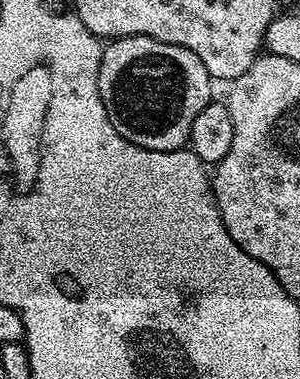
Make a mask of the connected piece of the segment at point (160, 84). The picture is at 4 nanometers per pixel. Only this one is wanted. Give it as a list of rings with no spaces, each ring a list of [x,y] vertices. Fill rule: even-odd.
[[[136,36],[115,38],[102,51],[98,87],[100,100],[104,100],[104,108],[108,112],[108,120],[112,120],[112,128],[116,128],[124,140],[152,152],[181,150],[189,143],[192,120],[196,120],[200,108],[212,101],[210,85],[210,73],[208,68],[204,68],[200,56],[176,44],[164,44],[155,38]]]

